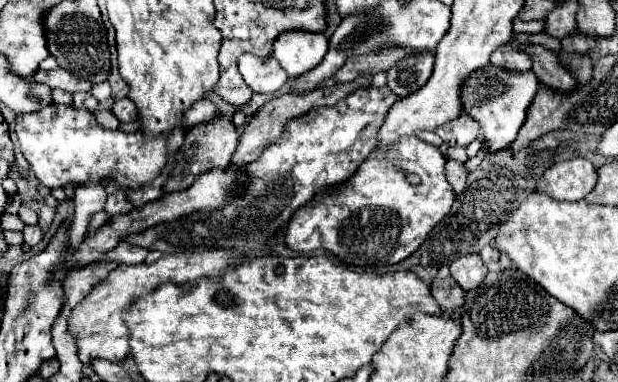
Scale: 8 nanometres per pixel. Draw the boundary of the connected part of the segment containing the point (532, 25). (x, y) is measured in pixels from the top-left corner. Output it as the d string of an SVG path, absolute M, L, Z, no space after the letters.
M516 17L513 21L514 33L538 33L544 28L544 20L524 22Z

